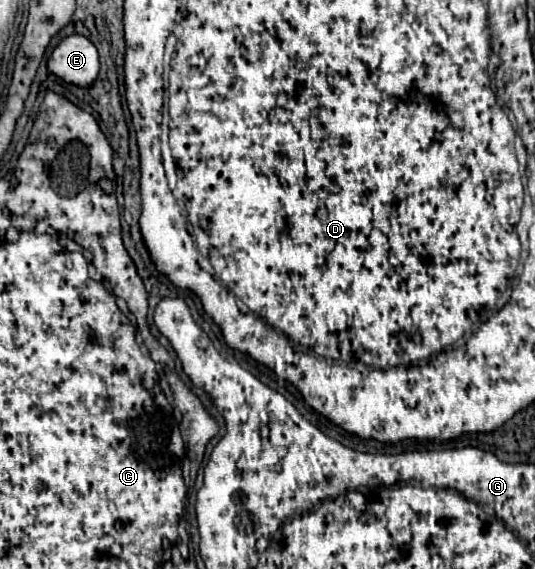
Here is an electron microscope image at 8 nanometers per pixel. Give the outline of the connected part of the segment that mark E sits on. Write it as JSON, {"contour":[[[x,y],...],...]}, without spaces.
{"contour":[[[75,33],[53,49],[47,67],[67,83],[89,87],[99,73],[99,55],[87,37]]]}

